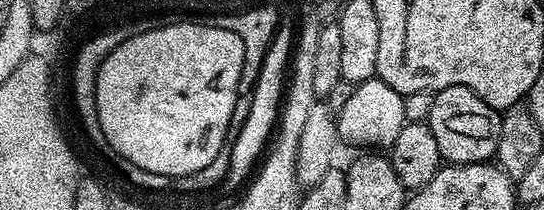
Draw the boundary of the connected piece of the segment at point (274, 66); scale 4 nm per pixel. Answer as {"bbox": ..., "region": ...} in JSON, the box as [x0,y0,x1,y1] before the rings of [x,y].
{"bbox":[225,25,293,191],"region":[[[287,25],[280,26],[275,33],[275,39],[271,42],[271,48],[267,50],[267,56],[263,62],[263,68],[259,74],[259,80],[255,86],[255,96],[252,101],[252,108],[249,110],[249,117],[241,125],[240,132],[235,143],[231,144],[231,160],[228,163],[227,174],[225,176],[225,186],[235,191],[239,186],[244,186],[243,178],[252,174],[251,166],[255,163],[255,158],[264,154],[269,140],[273,135],[273,128],[277,123],[277,116],[281,110],[281,100],[285,95],[285,76],[289,71],[289,60],[292,57],[293,31],[291,33]]]}

